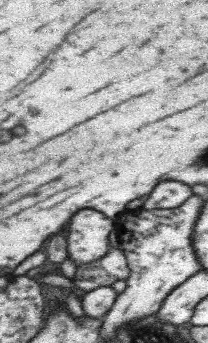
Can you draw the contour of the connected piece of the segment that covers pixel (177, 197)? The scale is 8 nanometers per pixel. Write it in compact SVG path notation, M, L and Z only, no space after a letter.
M164 180L158 183L156 188L148 196L143 198L141 209L169 209L182 205L184 200L192 196L191 188L182 182L174 180Z

